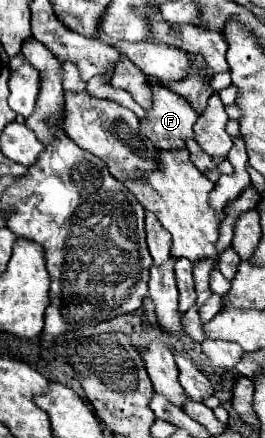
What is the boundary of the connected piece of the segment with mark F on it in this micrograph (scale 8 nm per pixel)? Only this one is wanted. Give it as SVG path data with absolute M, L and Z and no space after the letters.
M152 84L154 104L140 122L142 132L160 150L180 150L186 140L194 140L194 124L198 120L190 102L158 84Z

